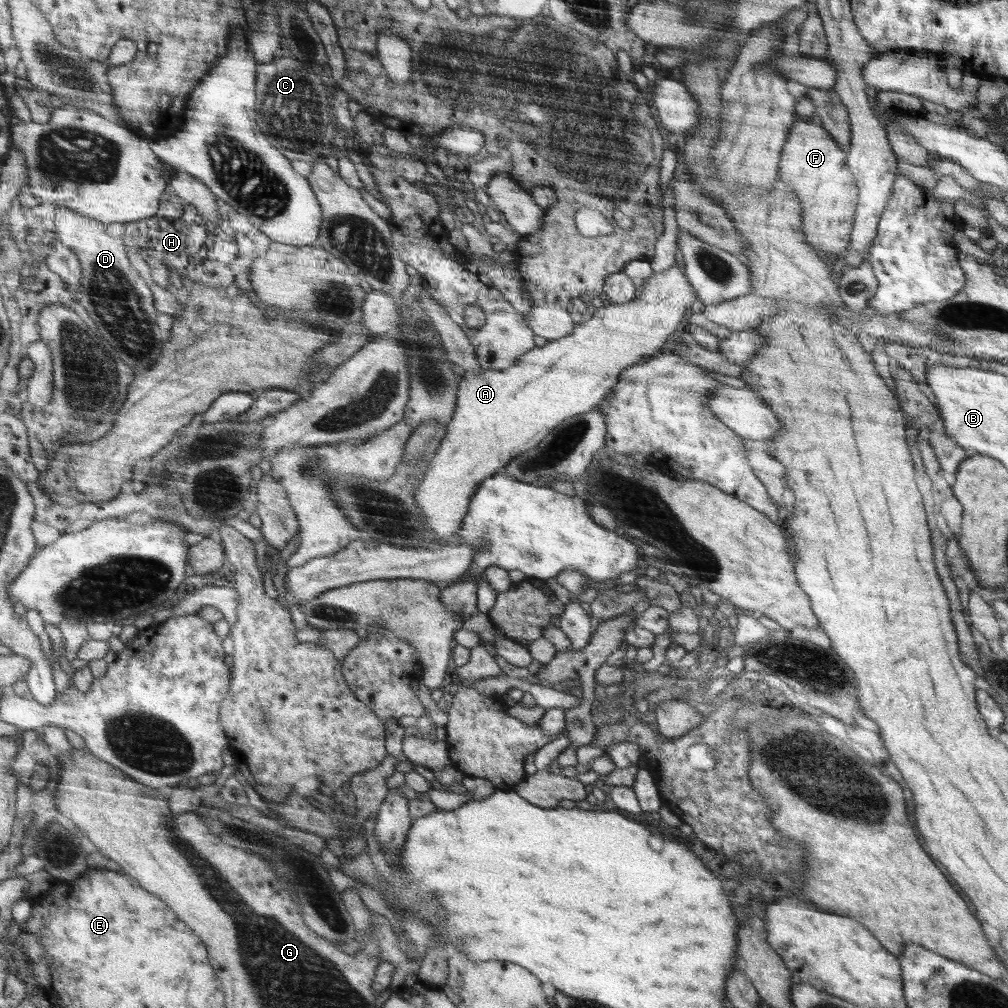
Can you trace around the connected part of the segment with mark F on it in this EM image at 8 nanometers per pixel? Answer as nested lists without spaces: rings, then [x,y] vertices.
[[[815,119],[812,122],[798,120],[791,128],[786,144],[788,148],[784,148],[784,160],[780,160],[780,178],[790,186],[796,200],[804,208],[804,238],[812,248],[838,254],[850,244],[850,233],[854,225],[852,220],[858,205],[858,186],[851,170],[846,168],[847,150],[840,148],[838,142]]]

